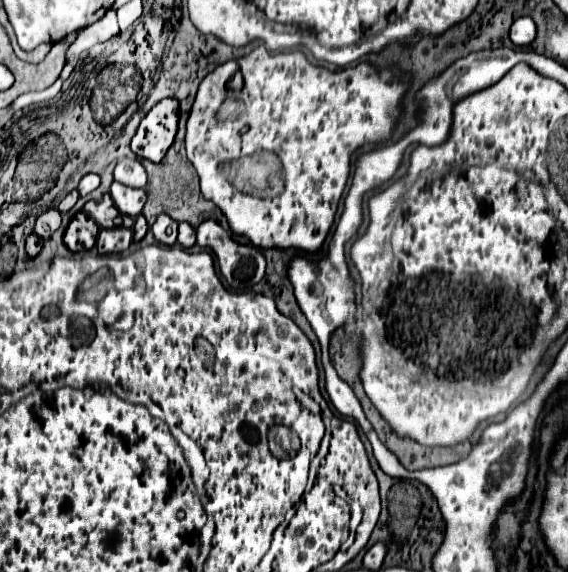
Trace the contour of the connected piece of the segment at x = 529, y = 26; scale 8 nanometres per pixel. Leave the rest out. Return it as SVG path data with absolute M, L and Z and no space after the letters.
M518 17L510 27L510 41L518 47L530 45L536 37L536 25L530 17Z

